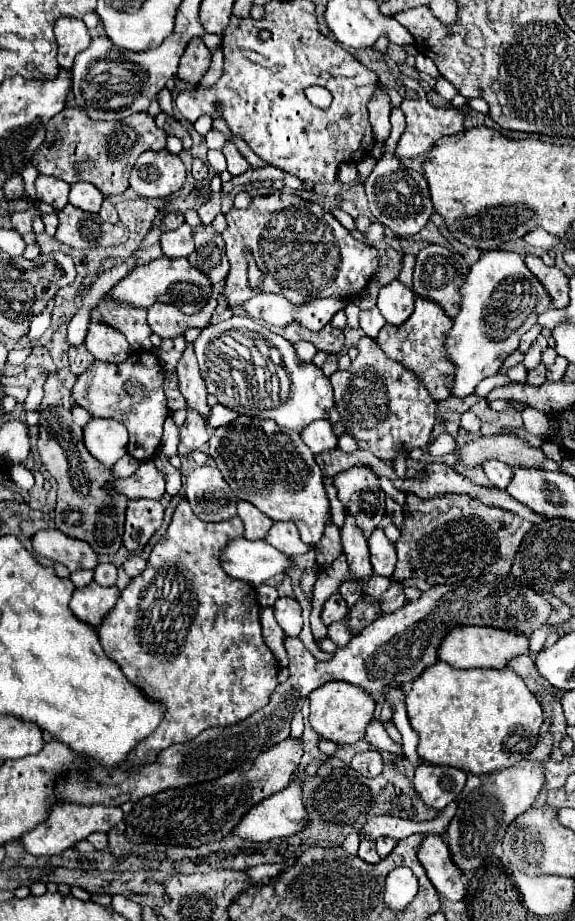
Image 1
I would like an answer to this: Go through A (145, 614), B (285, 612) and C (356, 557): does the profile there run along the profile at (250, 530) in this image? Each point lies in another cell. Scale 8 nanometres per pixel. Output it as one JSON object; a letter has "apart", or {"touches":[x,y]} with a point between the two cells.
{"A":{"touches":[242,524]},"B":"apart","C":"apart"}

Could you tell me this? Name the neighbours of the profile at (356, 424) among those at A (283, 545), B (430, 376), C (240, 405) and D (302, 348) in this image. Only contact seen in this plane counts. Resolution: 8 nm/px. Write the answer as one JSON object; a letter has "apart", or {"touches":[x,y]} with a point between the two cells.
{"A":"apart","B":{"touches":[405,369]},"C":{"touches":[332,391]},"D":"apart"}

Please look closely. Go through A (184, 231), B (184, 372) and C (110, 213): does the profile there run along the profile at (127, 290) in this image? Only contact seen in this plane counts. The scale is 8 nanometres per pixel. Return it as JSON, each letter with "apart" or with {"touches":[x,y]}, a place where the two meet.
{"A":{"touches":[174,257]},"B":"apart","C":"apart"}

